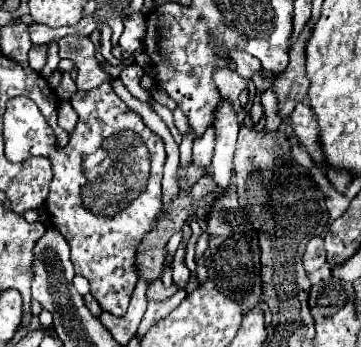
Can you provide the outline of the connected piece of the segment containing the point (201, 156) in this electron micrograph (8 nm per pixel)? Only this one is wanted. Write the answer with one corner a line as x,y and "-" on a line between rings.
208,128
192,146
192,164
198,168
208,168
214,150
214,128

